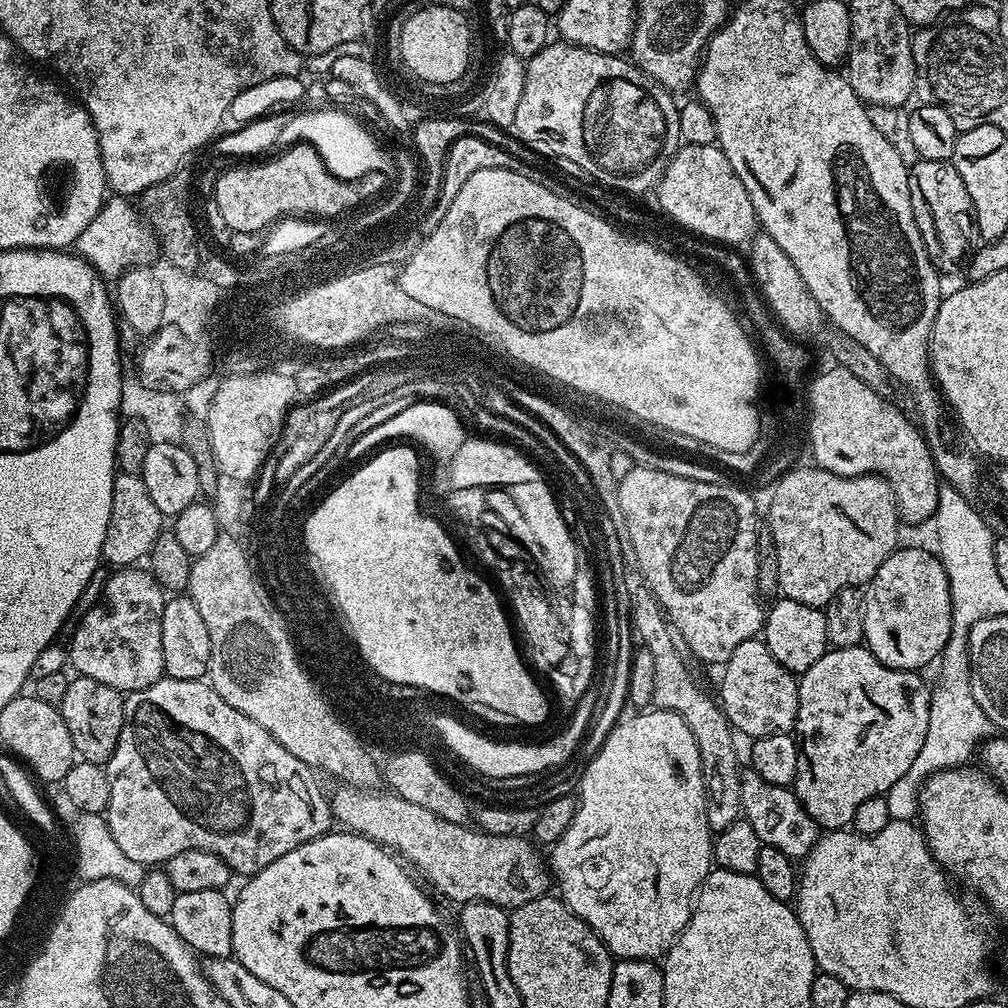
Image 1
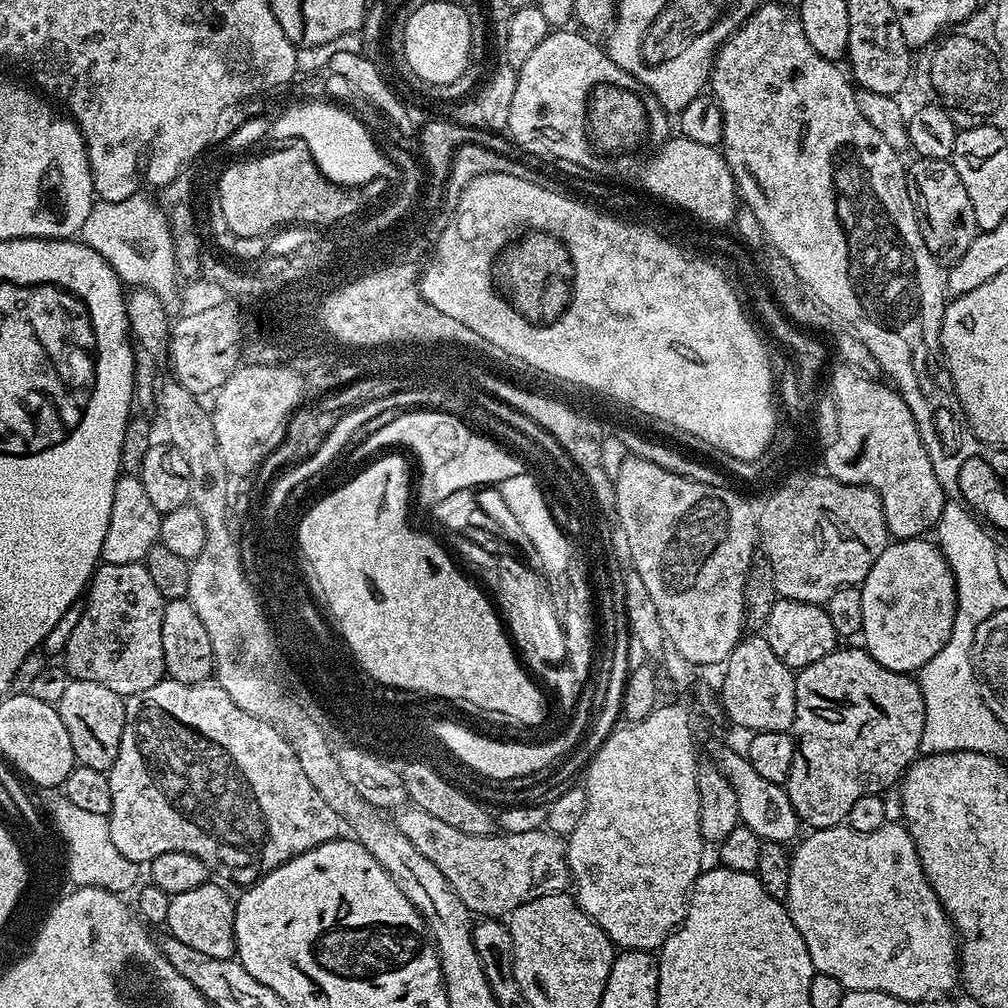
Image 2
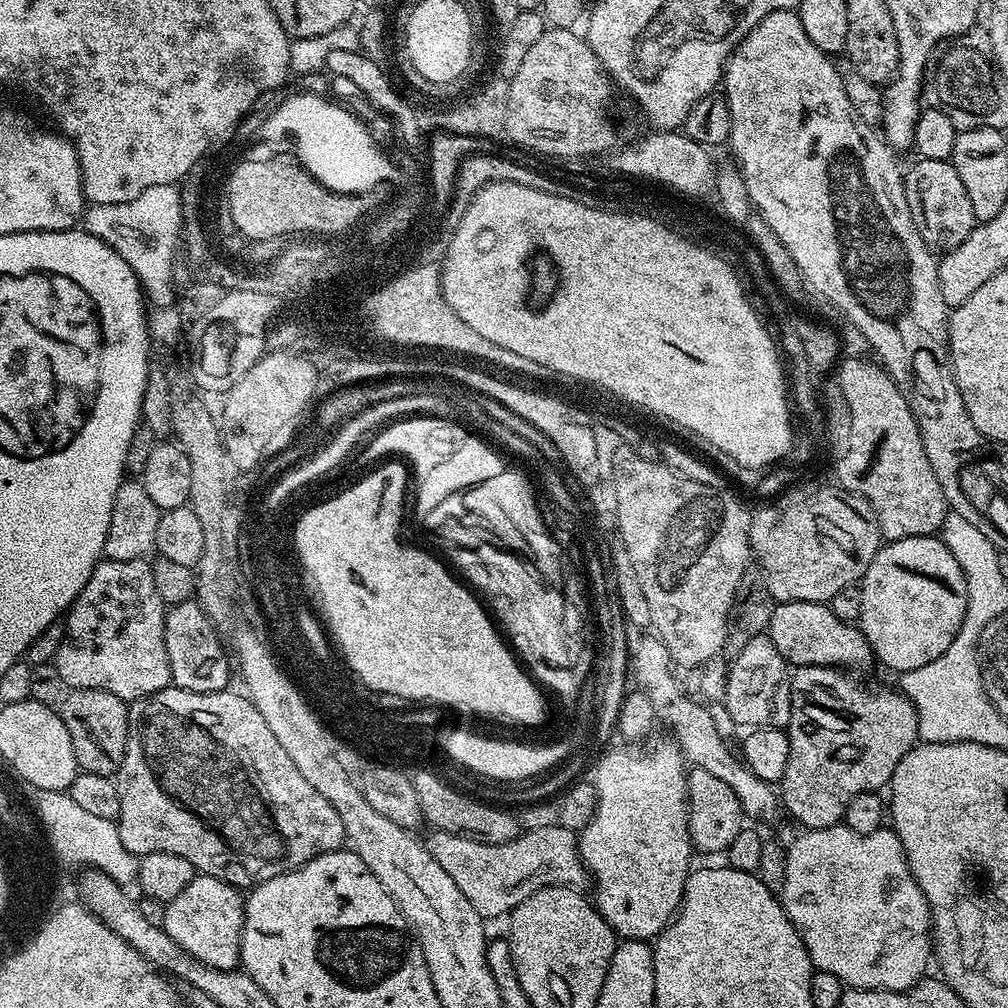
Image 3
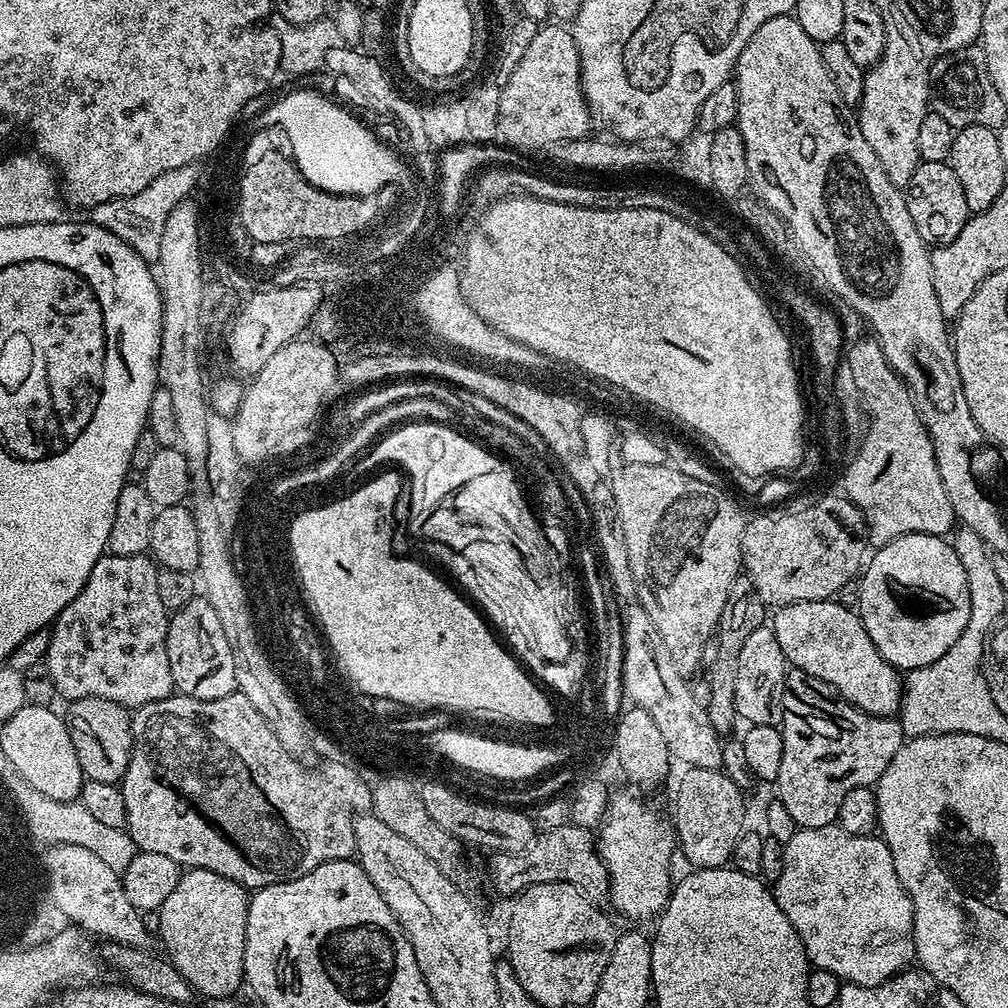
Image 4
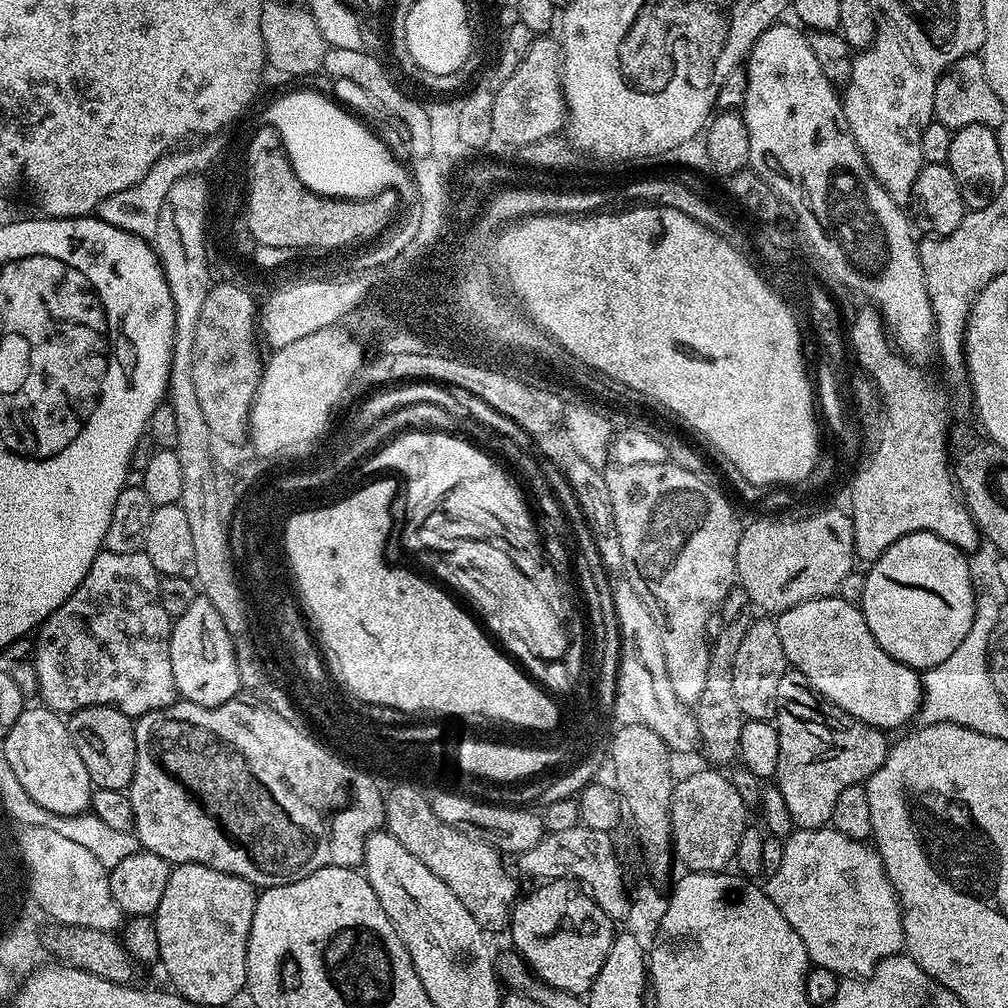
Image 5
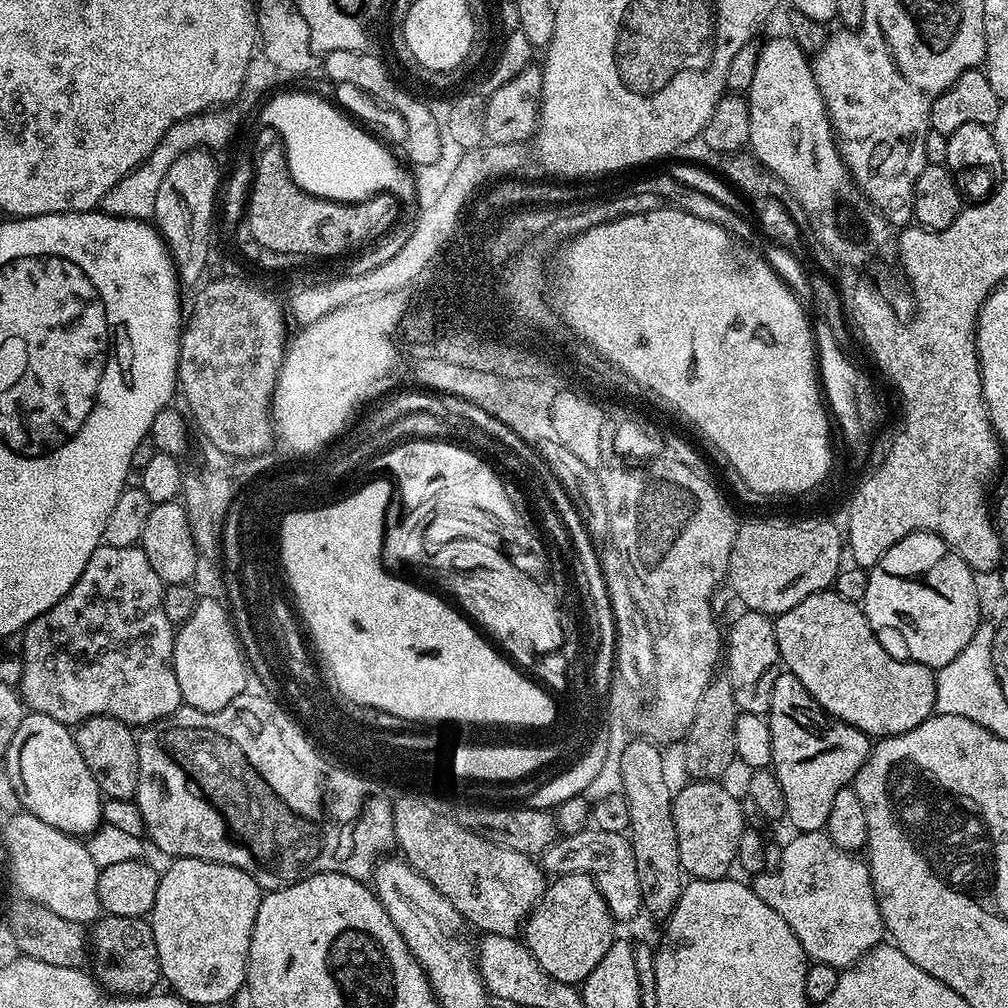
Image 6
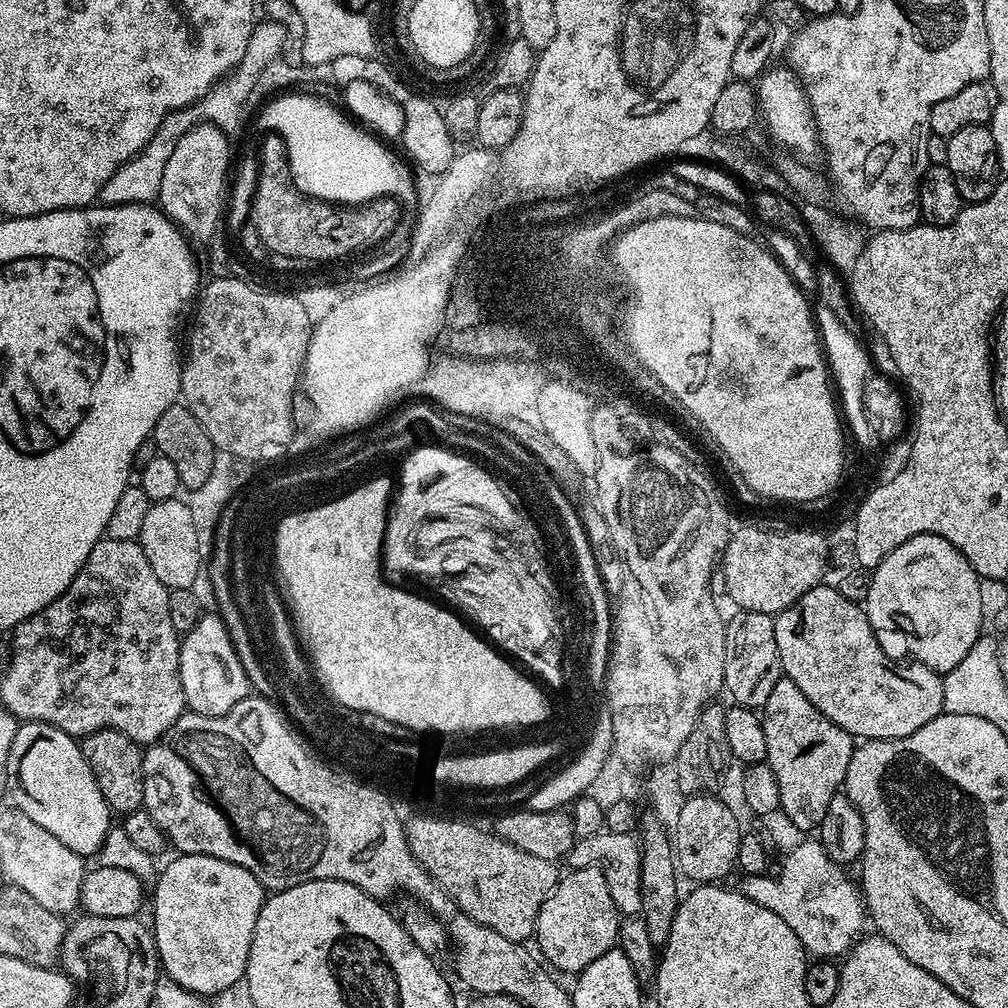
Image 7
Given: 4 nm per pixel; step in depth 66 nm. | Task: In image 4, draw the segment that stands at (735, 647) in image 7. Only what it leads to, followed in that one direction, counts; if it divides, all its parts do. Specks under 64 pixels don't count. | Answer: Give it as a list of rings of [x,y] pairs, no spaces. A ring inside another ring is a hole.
[[[765,626],[750,633],[746,643],[738,654],[738,678],[734,678],[734,706],[737,717],[749,725],[779,725],[784,715],[781,703],[785,695],[784,678],[788,675],[788,659],[782,654],[782,646],[778,646],[778,638],[770,626]]]

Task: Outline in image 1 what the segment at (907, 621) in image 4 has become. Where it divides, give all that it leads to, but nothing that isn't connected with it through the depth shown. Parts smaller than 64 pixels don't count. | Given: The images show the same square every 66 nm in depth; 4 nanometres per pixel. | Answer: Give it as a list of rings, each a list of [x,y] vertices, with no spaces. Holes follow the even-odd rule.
[[[897,547],[863,589],[863,643],[887,668],[924,670],[948,644],[952,625],[950,586],[940,557],[928,552]]]

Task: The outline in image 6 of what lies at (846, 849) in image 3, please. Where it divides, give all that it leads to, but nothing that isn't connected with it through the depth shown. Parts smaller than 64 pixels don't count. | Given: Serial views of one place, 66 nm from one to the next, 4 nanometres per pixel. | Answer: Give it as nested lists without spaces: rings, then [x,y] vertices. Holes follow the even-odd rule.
[[[827,831],[802,832],[793,837],[785,846],[784,852],[779,853],[780,864],[777,868],[753,875],[750,887],[754,894],[758,894],[758,898],[762,898],[762,902],[766,902],[766,906],[770,906],[770,910],[774,910],[786,921],[786,926],[790,926],[790,930],[794,930],[809,961],[829,964],[838,970],[851,968],[886,936],[884,919],[876,901],[872,875],[867,863],[859,855],[834,846]]]

